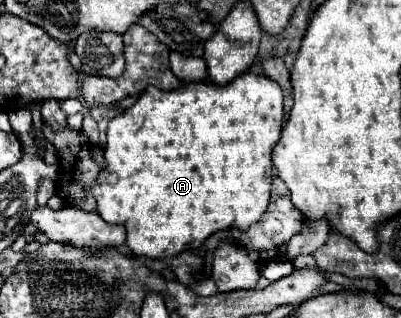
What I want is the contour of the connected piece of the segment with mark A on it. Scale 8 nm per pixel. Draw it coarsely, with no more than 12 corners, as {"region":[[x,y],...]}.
{"region":[[149,87],[97,213],[165,259],[267,211],[283,93]]}

